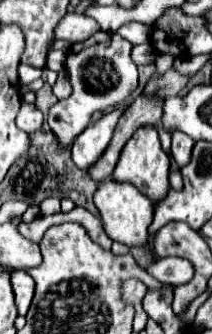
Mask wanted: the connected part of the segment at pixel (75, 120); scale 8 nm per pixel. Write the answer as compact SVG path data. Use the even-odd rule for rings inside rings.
M97 32L87 42L75 42L67 50L65 70L71 80L71 96L59 100L49 110L49 128L57 136L61 148L67 148L85 126L91 124L91 116L97 110L111 110L125 102L137 88L137 66L131 60L133 44L111 32Z

